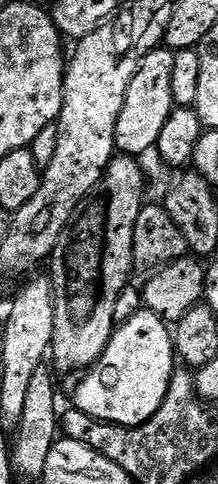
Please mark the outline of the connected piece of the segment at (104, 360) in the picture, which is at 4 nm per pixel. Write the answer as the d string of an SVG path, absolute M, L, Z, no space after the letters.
M143 308L114 329L103 356L95 366L84 371L85 379L74 392L72 405L95 421L108 422L110 426L143 424L159 412L178 362L170 323Z

